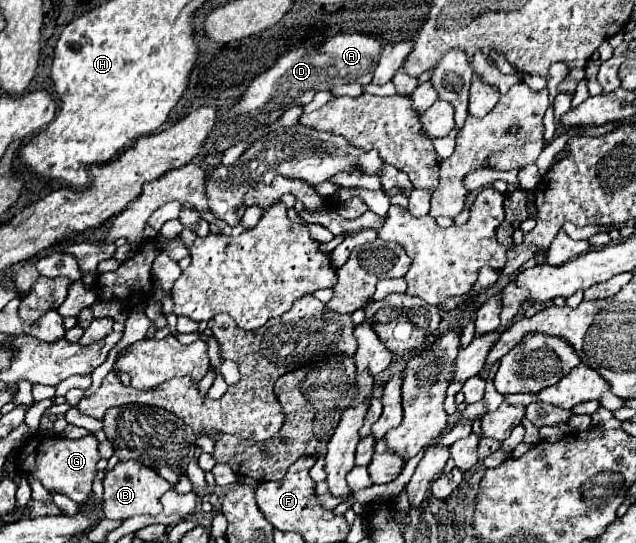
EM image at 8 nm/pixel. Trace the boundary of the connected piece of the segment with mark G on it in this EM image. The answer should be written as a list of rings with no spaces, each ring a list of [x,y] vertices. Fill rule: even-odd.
[[[33,434],[23,444],[25,444],[23,452],[17,456],[19,472],[39,478],[49,492],[61,492],[79,504],[83,504],[89,498],[91,484],[97,474],[97,462],[101,460],[97,450],[97,440],[93,434],[87,434],[85,438],[79,440]],[[41,448],[49,448],[49,450],[41,450]]]

